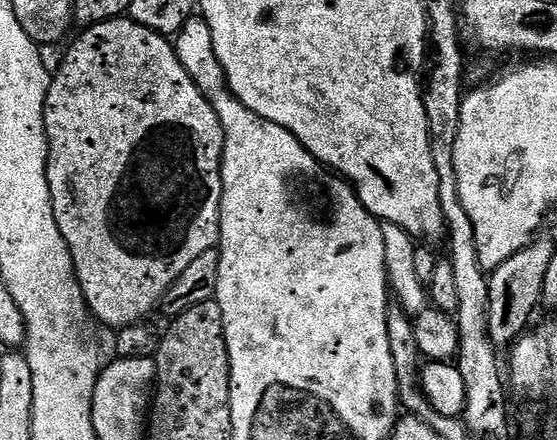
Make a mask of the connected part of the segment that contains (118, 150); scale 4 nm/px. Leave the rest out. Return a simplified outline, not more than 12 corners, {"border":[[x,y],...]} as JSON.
{"border":[[82,29],[47,184],[133,328],[221,241],[225,137],[174,43]]}

